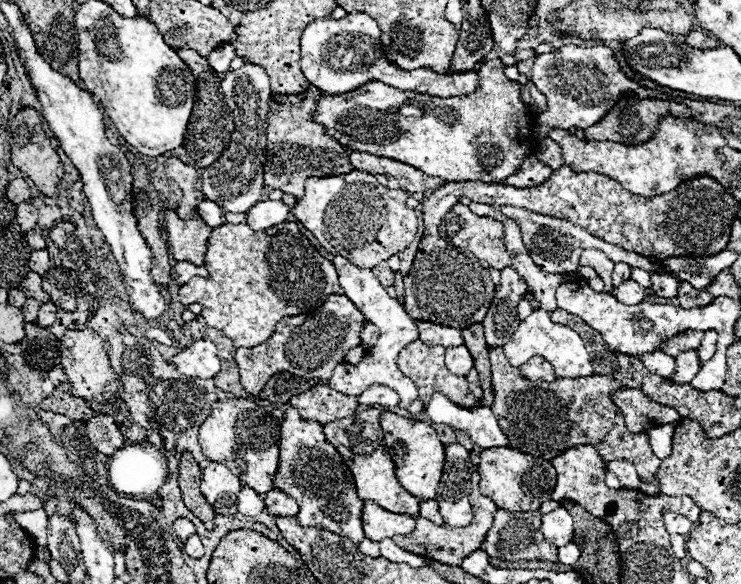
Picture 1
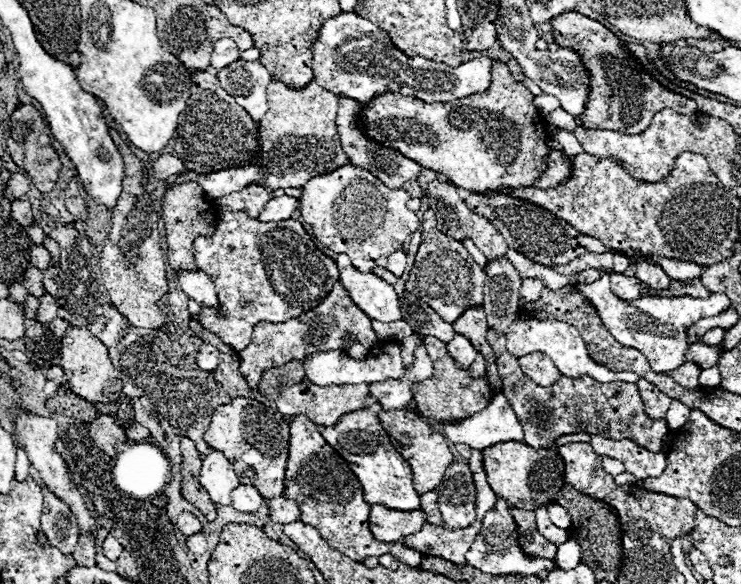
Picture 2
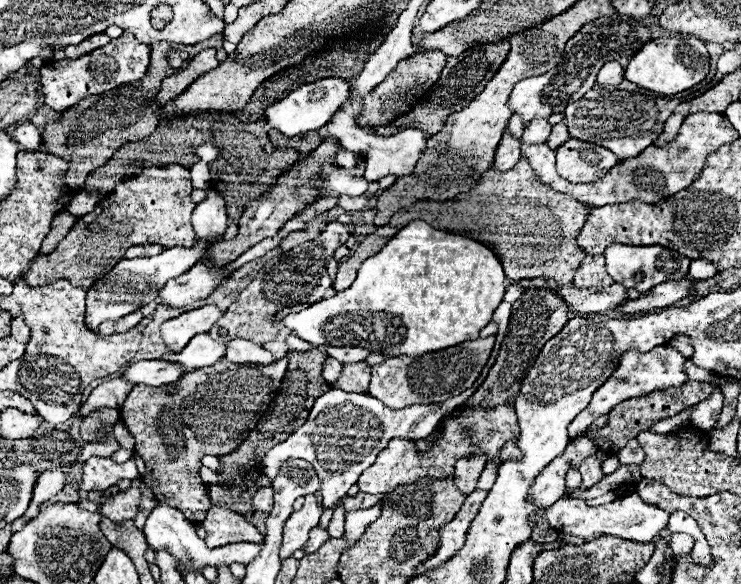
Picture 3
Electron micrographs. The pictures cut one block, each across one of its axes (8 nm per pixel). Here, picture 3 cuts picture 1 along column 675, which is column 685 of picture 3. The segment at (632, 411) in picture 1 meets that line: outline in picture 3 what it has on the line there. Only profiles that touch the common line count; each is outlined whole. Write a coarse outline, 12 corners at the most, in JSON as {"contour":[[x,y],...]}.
{"contour":[[692,408],[662,418],[652,424],[650,432],[660,434],[676,432],[690,420]]}

